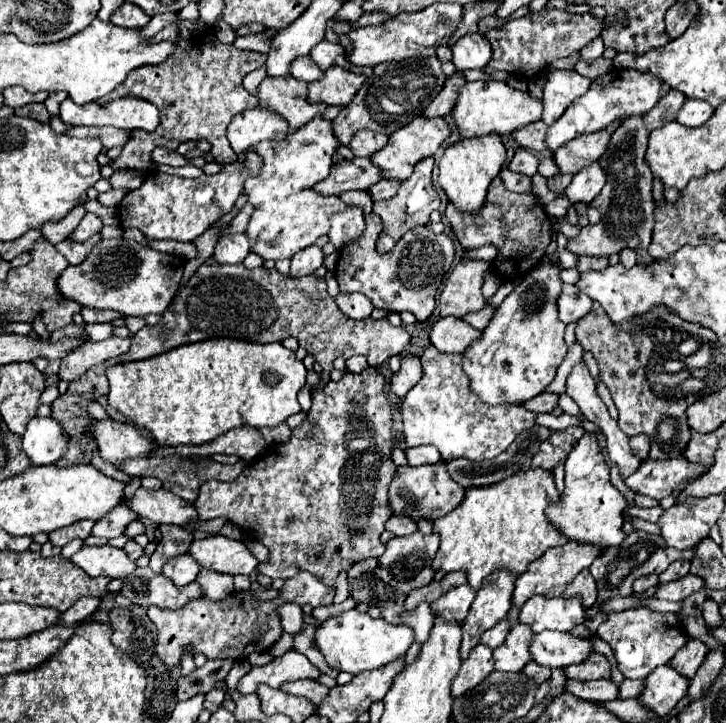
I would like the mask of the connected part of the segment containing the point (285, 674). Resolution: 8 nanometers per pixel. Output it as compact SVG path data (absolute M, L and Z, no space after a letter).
M291 650L285 656L273 658L267 666L251 668L237 684L239 694L253 694L257 684L269 684L271 688L279 688L281 682L291 682L297 678L317 678L319 670L299 652Z

